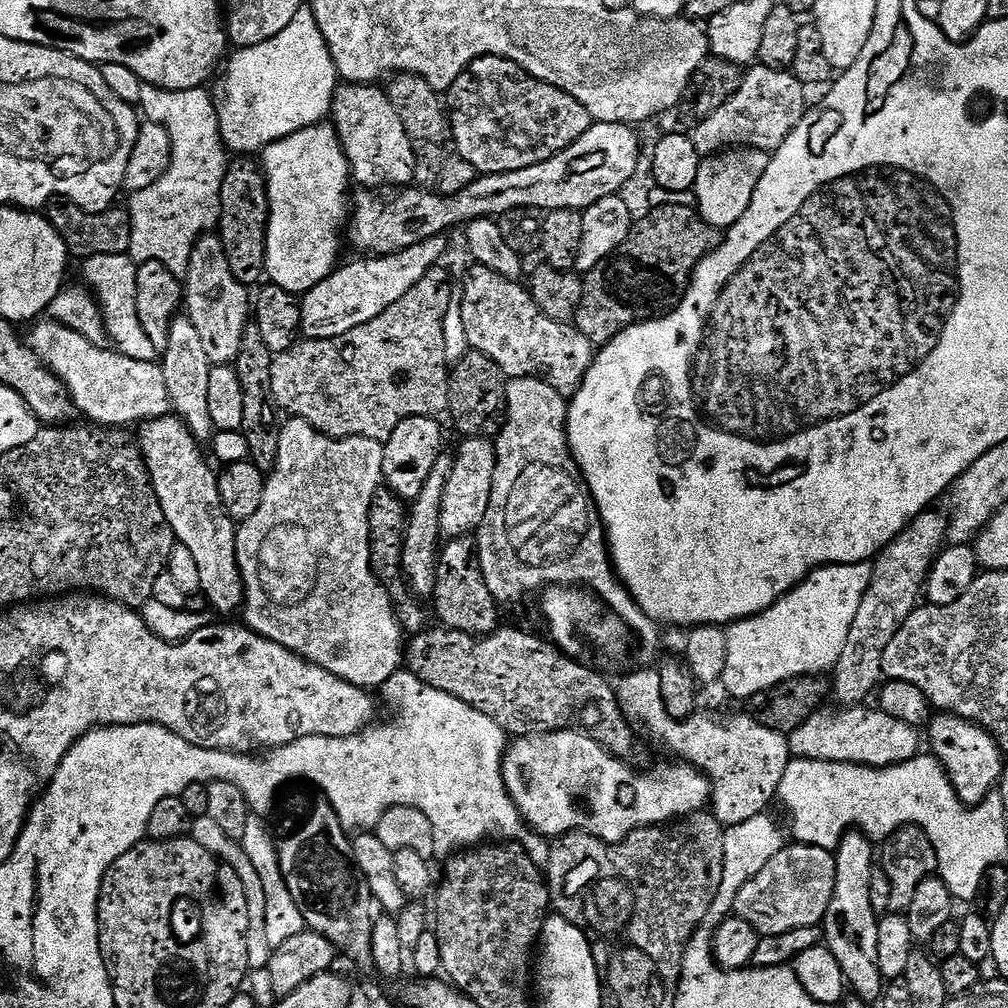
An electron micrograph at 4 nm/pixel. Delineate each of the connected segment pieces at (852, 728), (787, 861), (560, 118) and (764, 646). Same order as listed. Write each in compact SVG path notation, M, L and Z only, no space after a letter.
M856 705L854 708L838 708L836 712L821 710L812 715L798 730L789 733L790 753L795 759L816 761L842 761L851 764L870 765L874 768L885 768L886 765L902 764L912 760L918 753L919 731L893 718L877 707Z
M799 842L789 843L780 853L763 866L762 870L750 882L742 886L736 896L735 915L742 917L756 927L756 931L766 936L777 936L786 930L810 928L819 925L828 913L828 904L834 894L836 881L836 858L827 848L809 848Z
M502 56L476 59L455 79L446 96L450 98L455 153L470 162L479 175L510 173L548 161L568 149L594 123L589 111L572 95L534 78Z
M868 562L830 564L826 568L818 568L795 588L791 588L774 606L759 612L757 616L737 620L735 624L727 625L729 645L722 687L724 686L734 699L748 702L754 694L765 692L775 684L781 684L799 676L824 674L827 673L827 668L828 671L835 669L842 654L842 646L846 646L846 638L850 638L854 618L858 618L858 608L862 606L864 595L871 586L873 573L873 565Z

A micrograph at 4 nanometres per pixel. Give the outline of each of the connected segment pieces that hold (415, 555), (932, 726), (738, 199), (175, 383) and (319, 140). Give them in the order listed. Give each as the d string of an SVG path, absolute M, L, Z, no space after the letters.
M442 454L438 462L434 462L434 470L430 470L430 478L426 478L426 486L422 486L422 494L411 501L408 514L408 529L404 539L404 554L402 562L404 577L408 579L408 587L412 595L417 598L434 597L434 586L438 582L438 566L442 551L442 498L446 494L446 482L452 473L452 467L456 461L455 455Z
M951 714L933 715L930 723L927 725L926 733L932 739L931 755L935 756L940 764L948 771L949 779L954 786L956 793L961 801L966 805L981 804L990 793L999 785L1001 776L1005 775L1004 756L999 744L996 743L990 733L984 728L979 728L977 724L972 724L969 720L964 720L960 716Z
M733 148L717 152L715 156L703 157L694 189L695 207L701 218L718 230L733 228L738 218L746 214L758 190L758 182L762 182L762 174L766 174L769 159L769 153L757 148Z
M177 315L170 326L168 345L164 353L162 353L162 367L166 374L166 386L170 390L175 415L184 421L184 425L195 434L197 440L201 442L211 441L214 429L210 418L210 374L214 366L210 362L210 358L206 358L206 349L202 346L202 338L187 315Z
M321 122L298 130L263 149L262 167L268 181L268 262L271 283L297 294L318 286L338 267L336 251L340 248L340 231L345 231L350 216L350 167L336 125Z

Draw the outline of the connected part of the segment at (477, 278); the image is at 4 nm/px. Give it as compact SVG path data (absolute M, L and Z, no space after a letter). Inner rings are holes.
M483 266L473 269L464 284L464 293L461 296L459 293L458 296L458 302L462 306L462 326L466 326L469 349L489 356L503 370L505 377L535 376L536 379L554 386L554 390L558 390L558 394L565 398L575 396L590 370L592 361L596 359L597 349L590 342L590 338L586 338L586 334L579 332L571 323L542 314L531 291L525 285L523 288L522 285L516 284L520 282L515 279Z

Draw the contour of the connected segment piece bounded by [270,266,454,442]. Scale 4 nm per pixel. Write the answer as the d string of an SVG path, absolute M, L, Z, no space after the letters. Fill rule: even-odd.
M437 266L418 282L408 293L402 295L398 302L394 302L384 313L379 314L373 321L365 325L356 326L349 333L341 334L334 338L325 340L301 339L290 350L275 353L272 357L272 369L270 370L270 382L272 383L272 398L276 401L277 409L288 411L289 417L297 420L310 422L319 432L332 436L335 440L341 440L347 436L361 436L371 440L387 442L390 434L394 434L394 426L411 416L439 417L439 412L447 413L448 406L448 382L450 379L450 357L446 350L446 338L444 337L444 323L450 306L454 303L454 292L452 296L452 276L444 269L444 266Z

